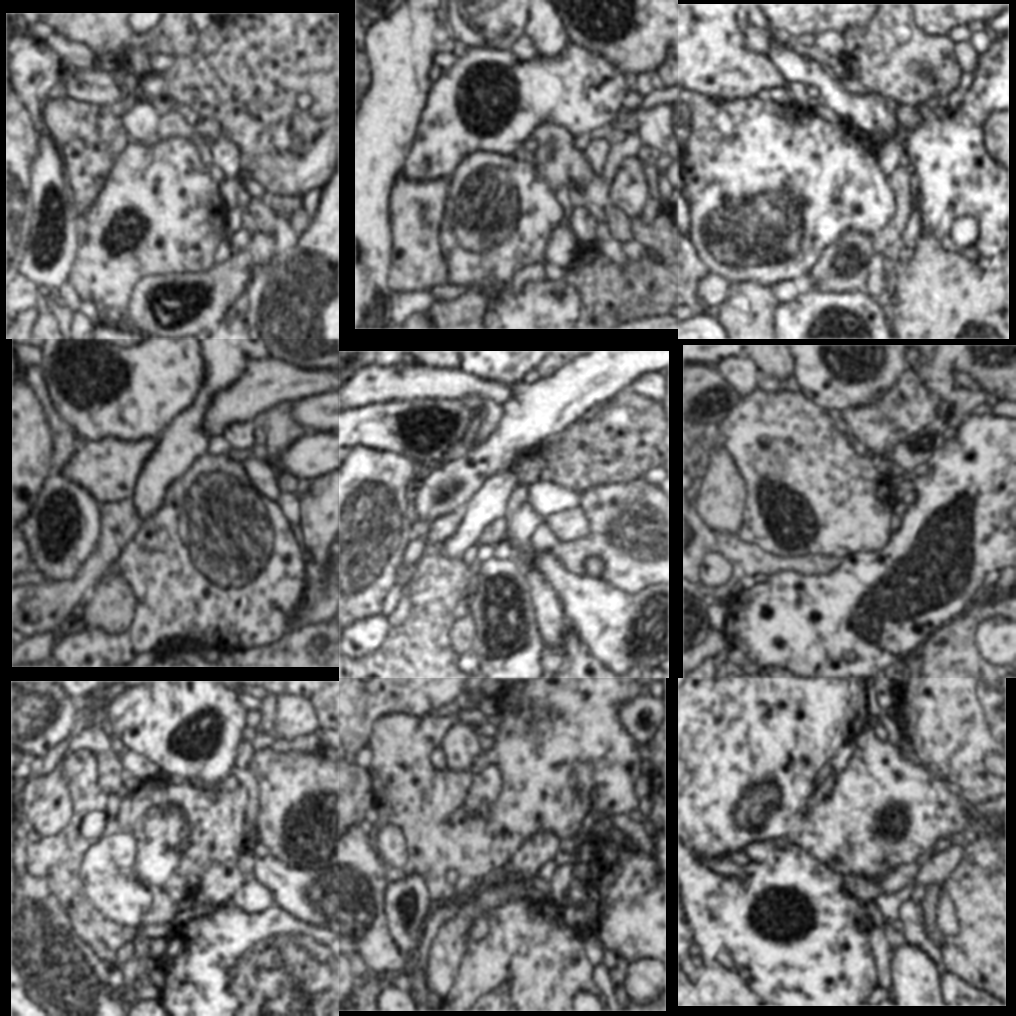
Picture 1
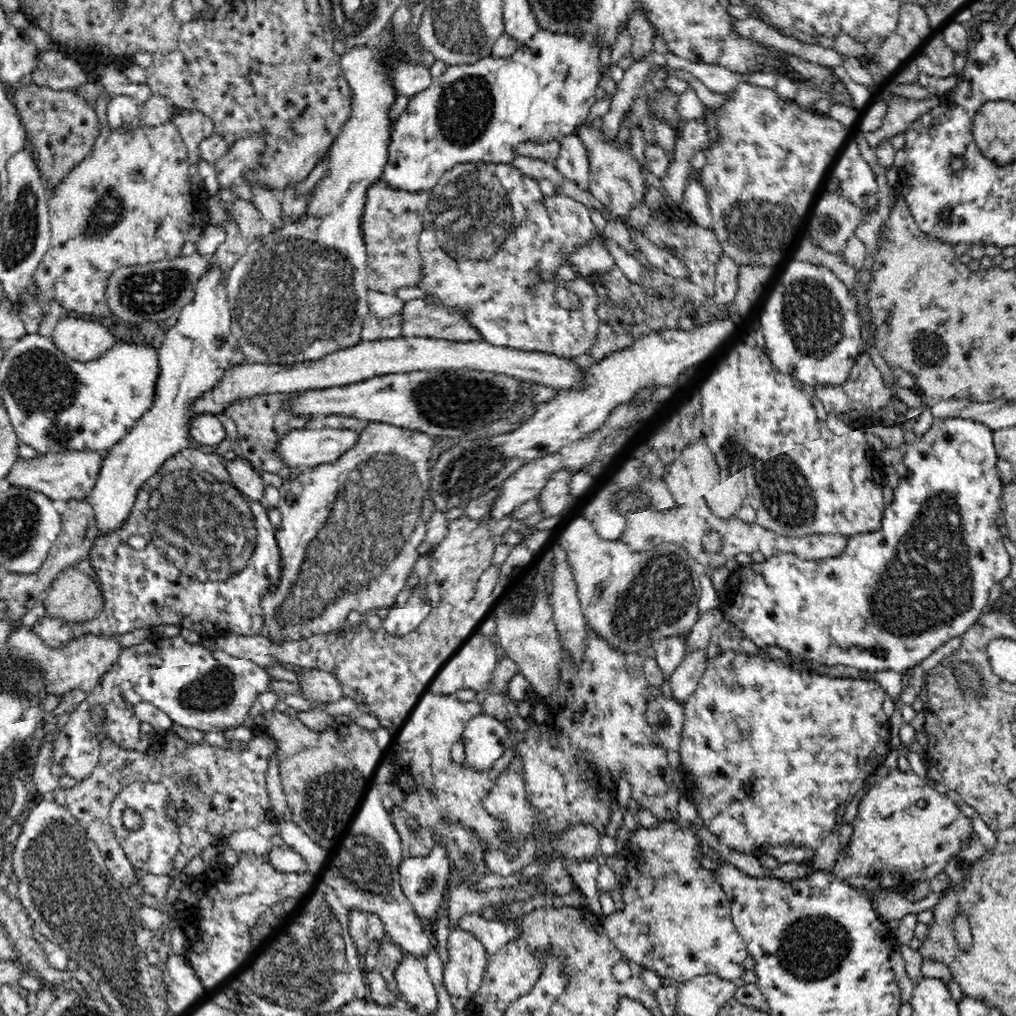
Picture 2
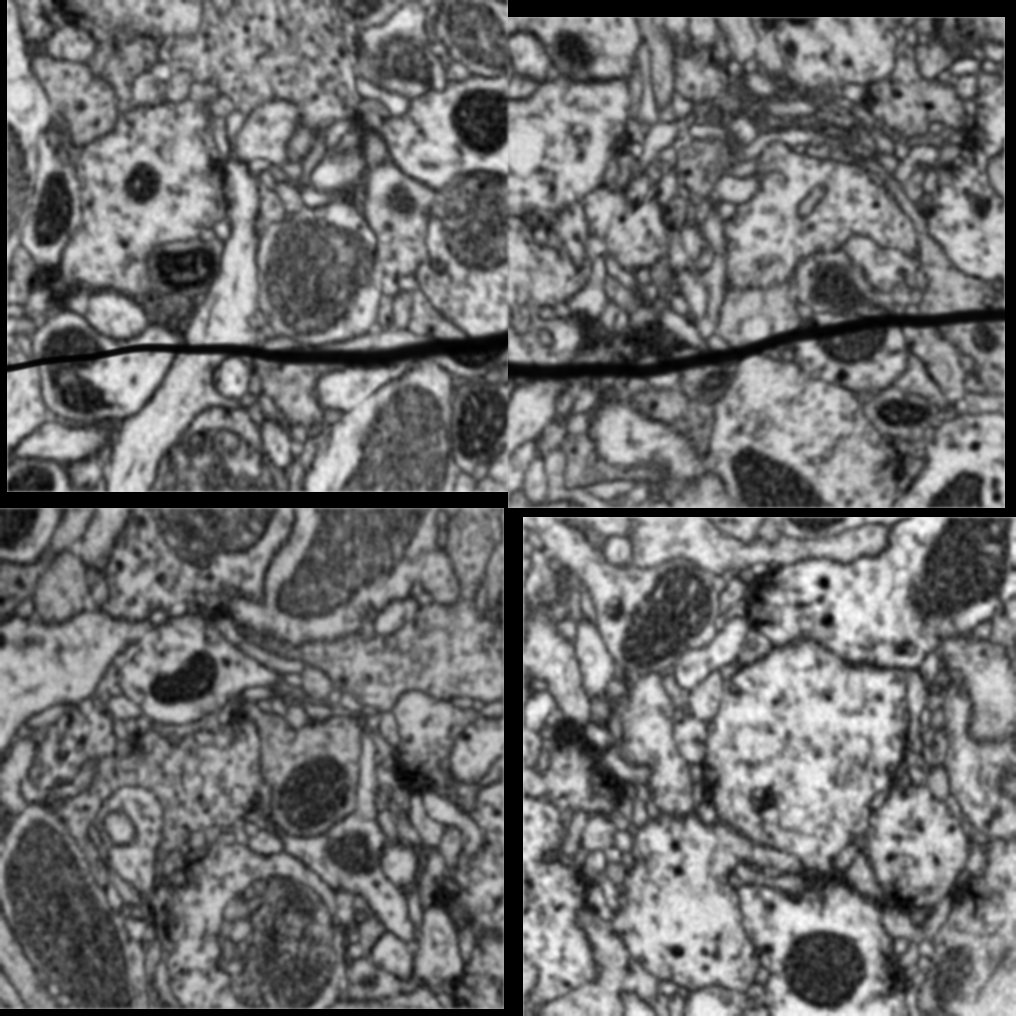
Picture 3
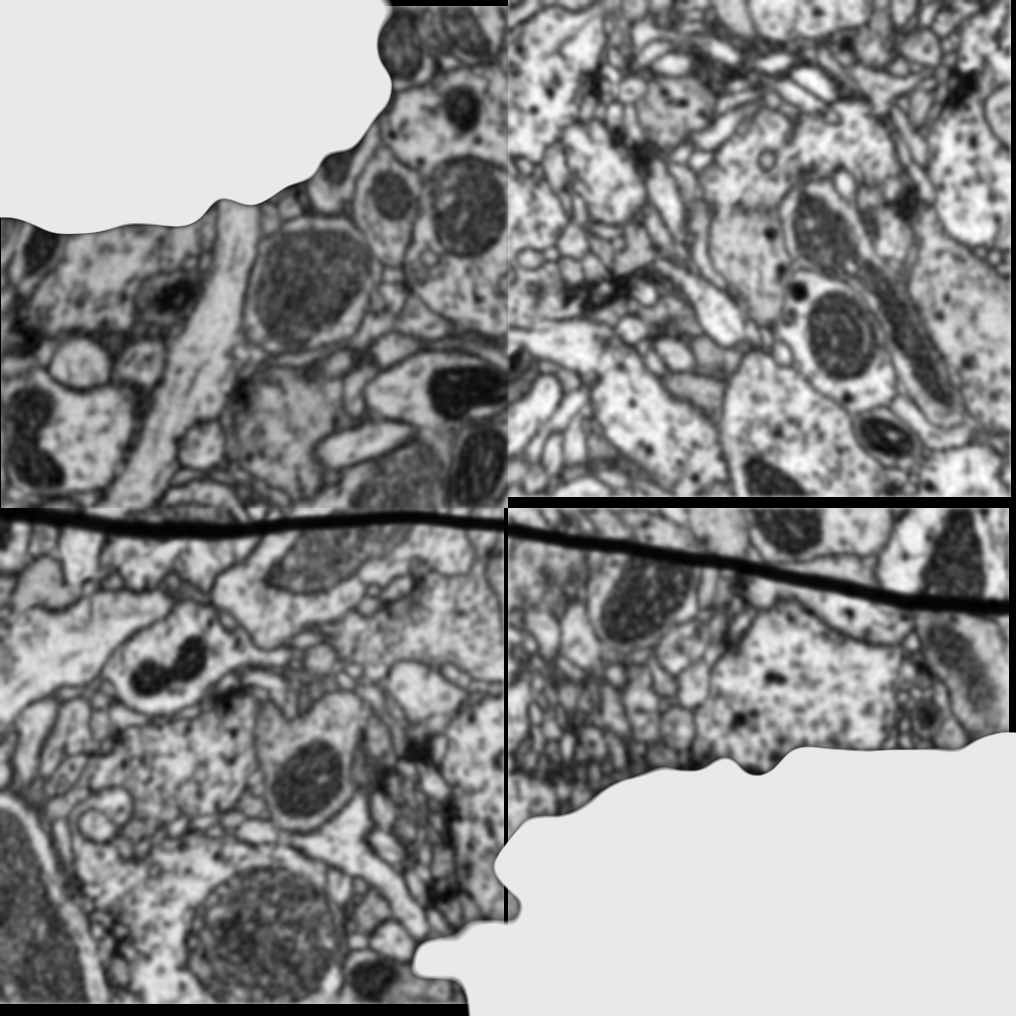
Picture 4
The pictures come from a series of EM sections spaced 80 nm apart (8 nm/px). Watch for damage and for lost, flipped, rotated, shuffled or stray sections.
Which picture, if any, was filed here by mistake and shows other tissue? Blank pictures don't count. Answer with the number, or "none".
none

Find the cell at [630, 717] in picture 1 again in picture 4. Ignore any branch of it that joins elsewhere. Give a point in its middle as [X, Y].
[678, 727]

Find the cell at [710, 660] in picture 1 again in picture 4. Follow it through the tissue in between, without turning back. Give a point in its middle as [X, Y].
[693, 683]

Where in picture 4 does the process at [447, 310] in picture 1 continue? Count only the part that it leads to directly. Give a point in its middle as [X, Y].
[417, 319]

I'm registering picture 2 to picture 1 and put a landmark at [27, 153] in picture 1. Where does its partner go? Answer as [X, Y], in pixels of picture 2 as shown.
[1, 141]

